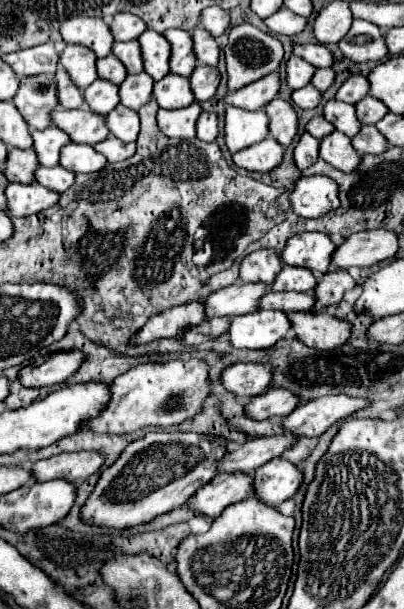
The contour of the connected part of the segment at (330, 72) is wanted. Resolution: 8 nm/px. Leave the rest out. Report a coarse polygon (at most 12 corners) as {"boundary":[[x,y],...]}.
{"boundary":[[319,68],[311,84],[321,94],[333,86],[335,70]]}

